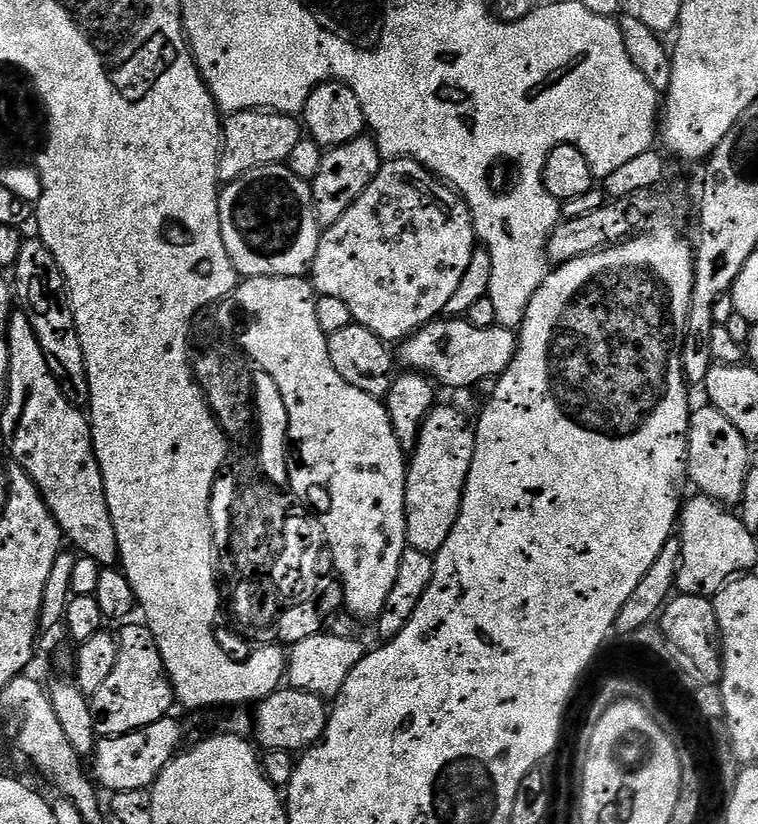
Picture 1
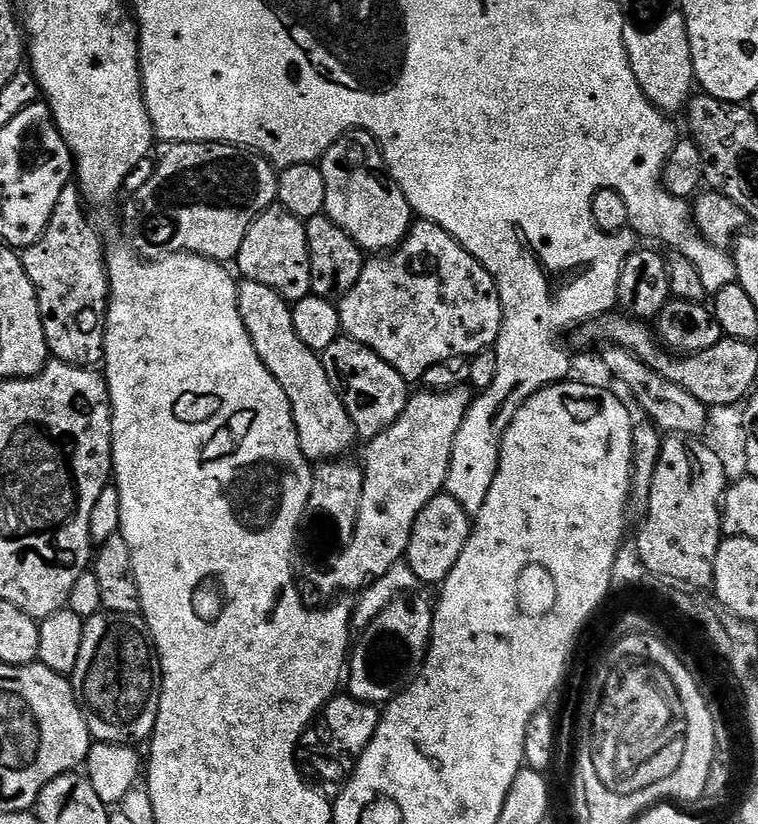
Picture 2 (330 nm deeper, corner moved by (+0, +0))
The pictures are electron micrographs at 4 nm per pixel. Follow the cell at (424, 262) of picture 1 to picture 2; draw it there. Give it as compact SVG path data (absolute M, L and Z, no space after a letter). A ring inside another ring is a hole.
M417 219L399 248L391 254L376 254L365 259L358 282L338 302L343 335L374 350L409 382L423 381L430 366L447 360L463 361L487 352L500 333L504 311L494 278L442 226Z

